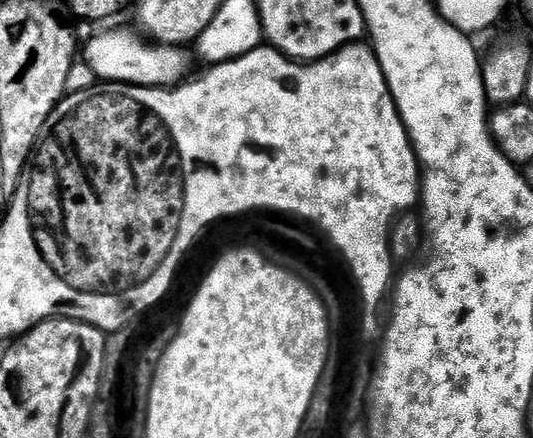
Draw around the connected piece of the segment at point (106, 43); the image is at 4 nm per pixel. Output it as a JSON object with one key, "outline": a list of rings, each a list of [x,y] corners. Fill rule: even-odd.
{"outline":[[[109,30],[93,37],[85,48],[88,66],[102,81],[126,82],[127,85],[166,89],[186,79],[189,62],[180,47],[145,44],[129,30]]]}

